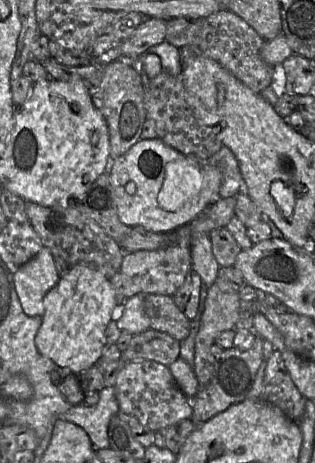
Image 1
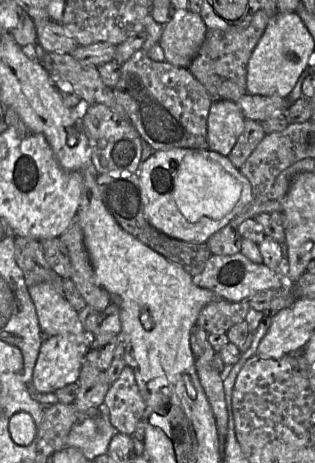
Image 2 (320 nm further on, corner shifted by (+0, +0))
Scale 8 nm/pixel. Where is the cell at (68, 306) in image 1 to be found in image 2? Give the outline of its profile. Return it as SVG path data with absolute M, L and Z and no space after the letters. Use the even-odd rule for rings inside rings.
M64 335L44 338L33 372L33 387L40 393L55 393L59 388L78 382L85 361L85 345Z

